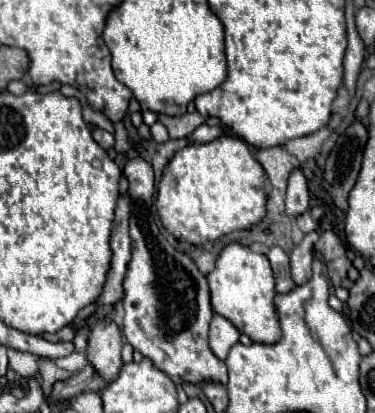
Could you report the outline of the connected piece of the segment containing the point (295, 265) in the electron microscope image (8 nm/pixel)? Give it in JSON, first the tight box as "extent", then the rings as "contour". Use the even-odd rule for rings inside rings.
{"extent":[290,231,319,286],"contour":[[[313,231],[307,234],[301,244],[298,244],[290,252],[290,268],[292,268],[292,280],[300,286],[310,280],[312,274],[312,252],[314,244],[318,241],[319,234]]]}

